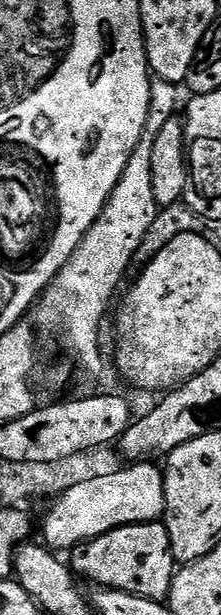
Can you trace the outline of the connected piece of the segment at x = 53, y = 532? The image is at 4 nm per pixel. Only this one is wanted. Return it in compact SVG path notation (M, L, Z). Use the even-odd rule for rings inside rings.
M131 462L122 466L117 474L78 483L77 486L65 490L60 496L54 497L50 501L51 509L43 520L42 543L51 550L60 550L59 548L73 550L77 545L97 538L109 530L117 530L121 526L130 524L150 524L158 521L165 513L165 494L163 493L164 469L158 468L157 465L158 463L155 462Z

